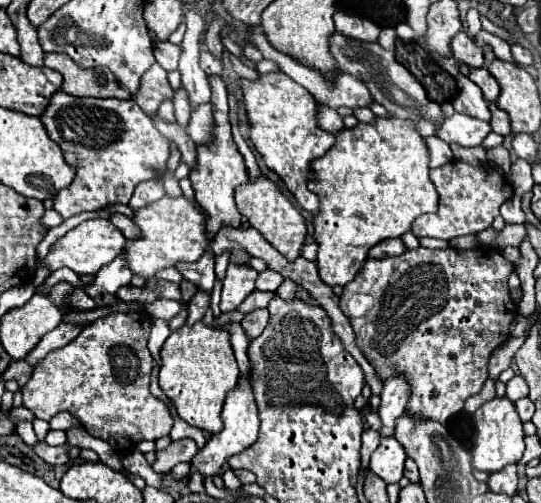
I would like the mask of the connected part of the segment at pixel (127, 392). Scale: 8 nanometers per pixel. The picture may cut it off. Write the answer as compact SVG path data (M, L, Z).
M144 309L130 313L110 313L102 319L92 321L72 343L50 351L42 361L34 365L30 381L22 387L24 405L34 413L34 417L44 421L50 421L60 411L68 411L92 437L104 439L116 453L130 451L144 439L156 441L168 435L172 429L168 407L152 397L148 389L152 371L152 355L148 351L150 327L152 319Z

